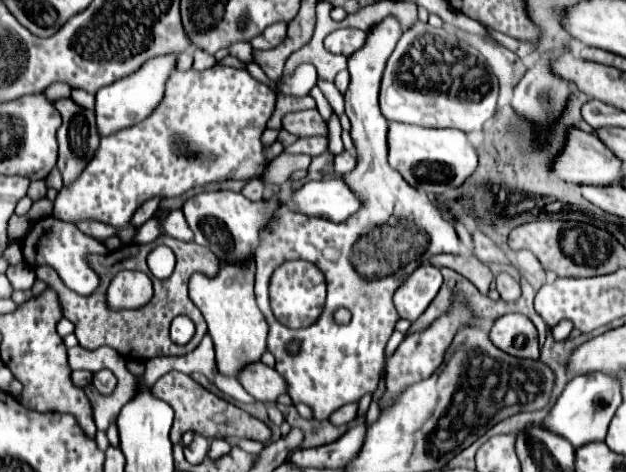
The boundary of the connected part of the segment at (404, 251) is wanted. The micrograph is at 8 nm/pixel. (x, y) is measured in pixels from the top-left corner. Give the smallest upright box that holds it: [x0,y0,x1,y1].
[255,19,461,419]

